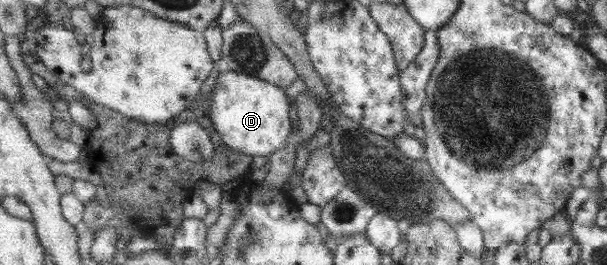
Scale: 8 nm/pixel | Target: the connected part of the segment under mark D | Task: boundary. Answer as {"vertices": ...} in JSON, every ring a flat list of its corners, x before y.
{"vertices":[[224,69,213,85,209,119,221,141,248,155,270,156,289,143,294,133,290,121,290,102,285,89,264,78]]}

